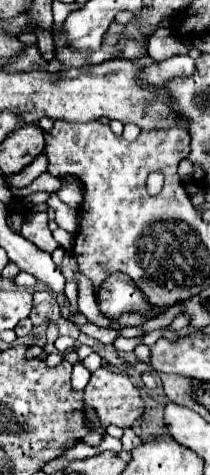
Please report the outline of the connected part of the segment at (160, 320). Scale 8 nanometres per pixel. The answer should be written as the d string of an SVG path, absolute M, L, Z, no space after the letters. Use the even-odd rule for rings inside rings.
M177 303L170 307L165 313L158 315L155 318L150 319L147 323L139 326L138 328L142 331L142 338L144 335L150 333L151 331L161 329L169 326L172 321L182 313L182 308L180 303Z

